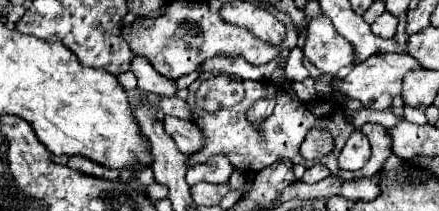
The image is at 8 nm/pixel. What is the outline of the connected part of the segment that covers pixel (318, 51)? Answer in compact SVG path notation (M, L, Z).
M317 16L309 22L309 36L303 48L305 57L321 72L339 72L343 66L353 64L353 46L337 34L327 16Z

